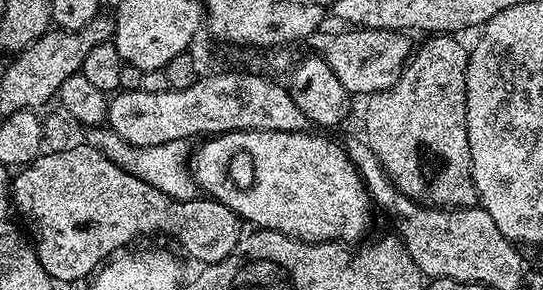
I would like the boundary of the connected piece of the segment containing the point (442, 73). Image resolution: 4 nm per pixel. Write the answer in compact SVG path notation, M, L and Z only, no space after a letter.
M433 35L421 45L421 50L414 52L410 56L407 64L402 68L400 79L387 91L372 94L368 98L369 106L365 109L365 133L364 140L368 141L371 151L379 159L379 163L385 168L385 173L397 185L397 190L407 194L410 199L418 203L424 203L430 207L456 207L467 209L478 204L477 188L473 182L473 164L471 163L471 151L469 150L469 140L467 139L467 123L465 122L465 72L469 62L470 50L464 49L457 42L458 38L453 35Z

